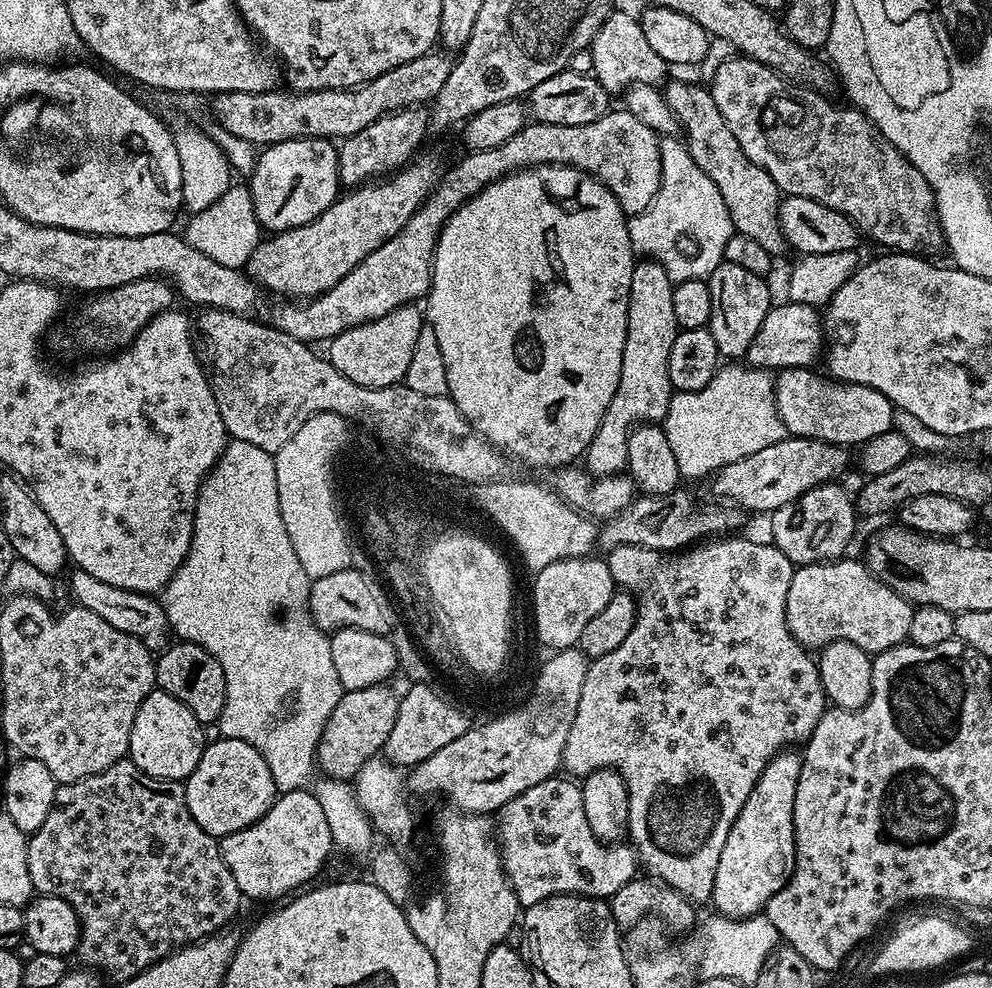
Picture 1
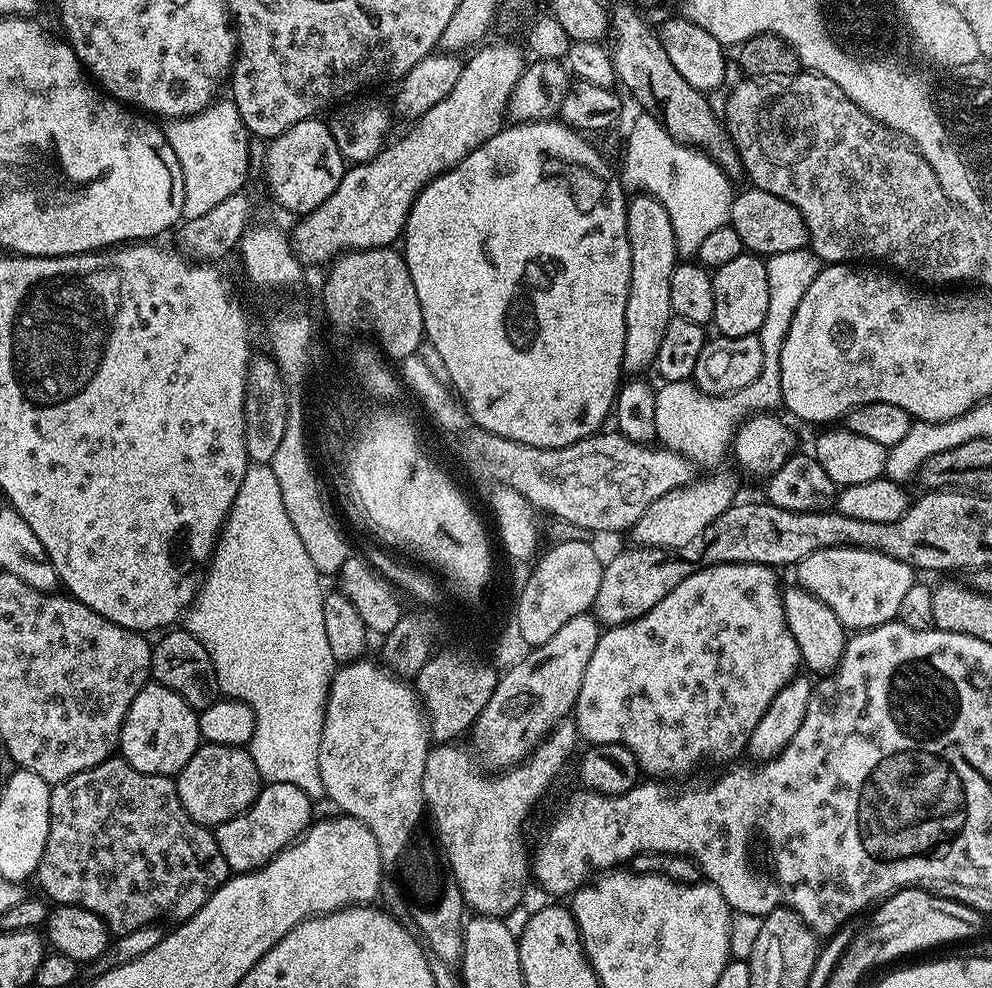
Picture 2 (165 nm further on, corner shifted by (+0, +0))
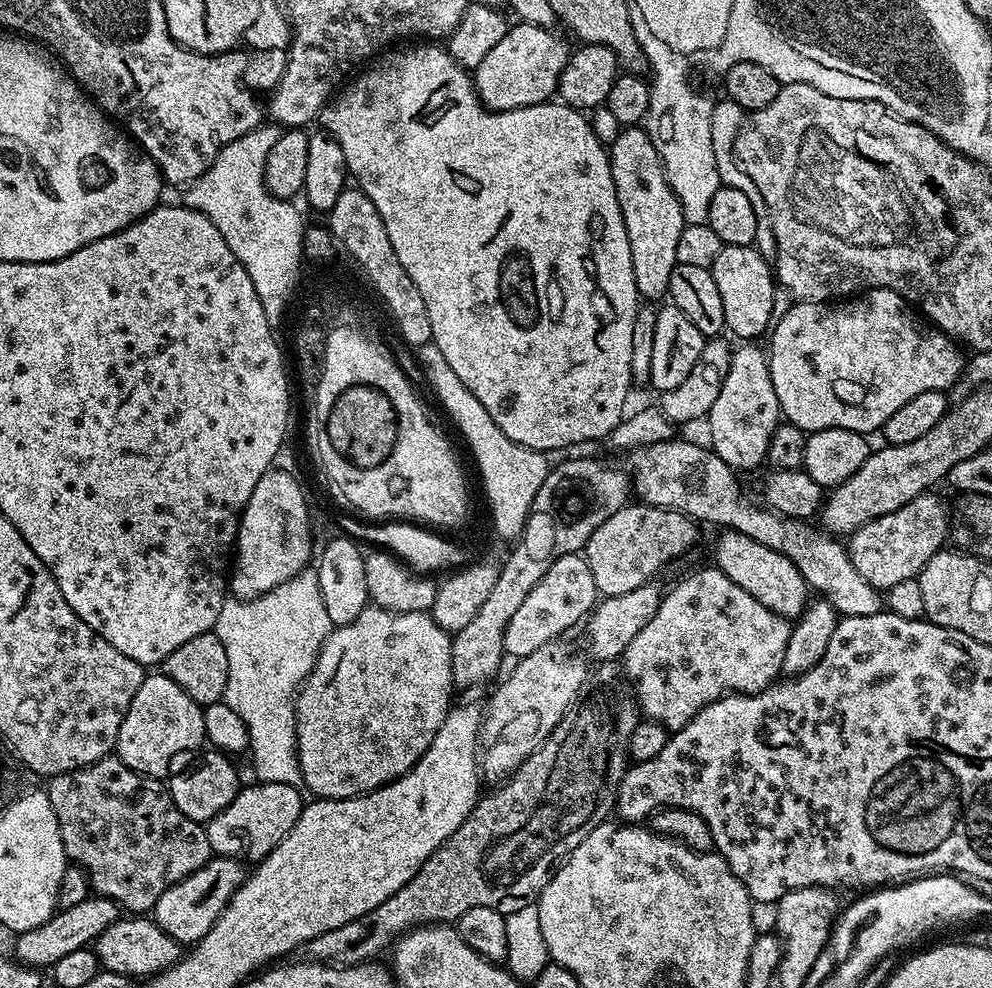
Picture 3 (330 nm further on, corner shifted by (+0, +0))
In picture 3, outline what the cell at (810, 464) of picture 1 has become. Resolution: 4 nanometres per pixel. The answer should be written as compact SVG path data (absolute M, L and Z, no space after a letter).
M643 502L625 503L590 534L582 552L594 574L597 593L621 596L642 587L663 564L680 556L696 540L697 521L672 508L659 508Z

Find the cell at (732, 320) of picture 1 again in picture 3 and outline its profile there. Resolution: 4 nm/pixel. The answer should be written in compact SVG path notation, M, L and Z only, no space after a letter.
M726 244L711 266L718 295L722 297L724 327L729 333L732 331L740 342L755 341L755 336L762 335L764 331L765 335L774 320L778 284L774 279L773 265L764 261L758 249L751 244Z

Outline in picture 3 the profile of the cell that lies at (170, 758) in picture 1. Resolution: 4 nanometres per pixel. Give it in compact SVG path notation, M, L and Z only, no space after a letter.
M148 674L142 686L138 686L138 694L134 694L130 710L126 710L114 752L123 764L143 776L164 778L169 775L175 756L194 751L205 740L204 708L196 704L194 698L190 698L190 694L186 694L186 690L182 690L182 686L178 686L178 682L170 677Z

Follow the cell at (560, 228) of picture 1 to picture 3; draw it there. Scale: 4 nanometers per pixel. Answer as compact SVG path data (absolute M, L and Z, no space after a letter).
M417 43L413 52L385 55L380 58L385 60L377 59L368 66L373 68L365 67L352 85L349 83L321 108L319 127L342 146L345 169L356 175L355 183L360 191L374 202L386 226L386 234L390 234L390 246L394 246L398 262L402 262L402 270L406 270L410 282L418 286L422 302L426 302L426 314L430 314L432 343L442 350L446 362L450 362L454 374L462 378L466 390L486 406L486 414L498 422L498 430L502 430L510 442L545 454L553 454L559 448L572 448L575 444L588 444L603 436L604 439L611 437L612 431L625 419L628 387L634 384L630 354L638 297L630 258L630 238L626 238L626 222L614 190L609 149L600 145L595 130L584 117L587 115L563 102L531 104L509 112L488 111L479 102L473 77L443 47L435 48L432 44L435 43Z

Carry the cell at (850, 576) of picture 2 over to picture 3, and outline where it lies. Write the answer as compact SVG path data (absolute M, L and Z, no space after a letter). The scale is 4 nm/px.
M931 496L914 498L906 506L874 518L847 537L848 558L871 588L887 590L898 586L898 582L917 579L929 558L941 549L941 543L946 540L946 512Z

